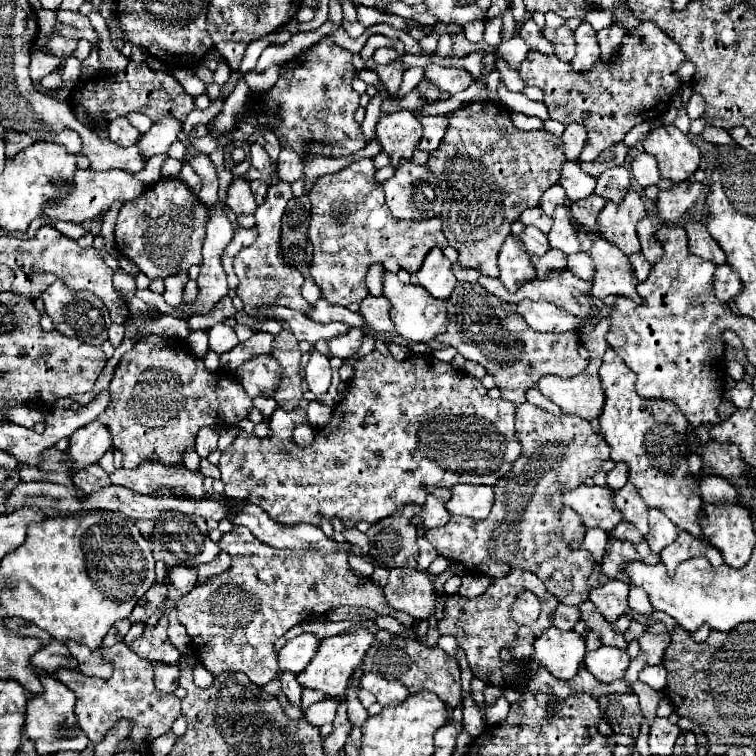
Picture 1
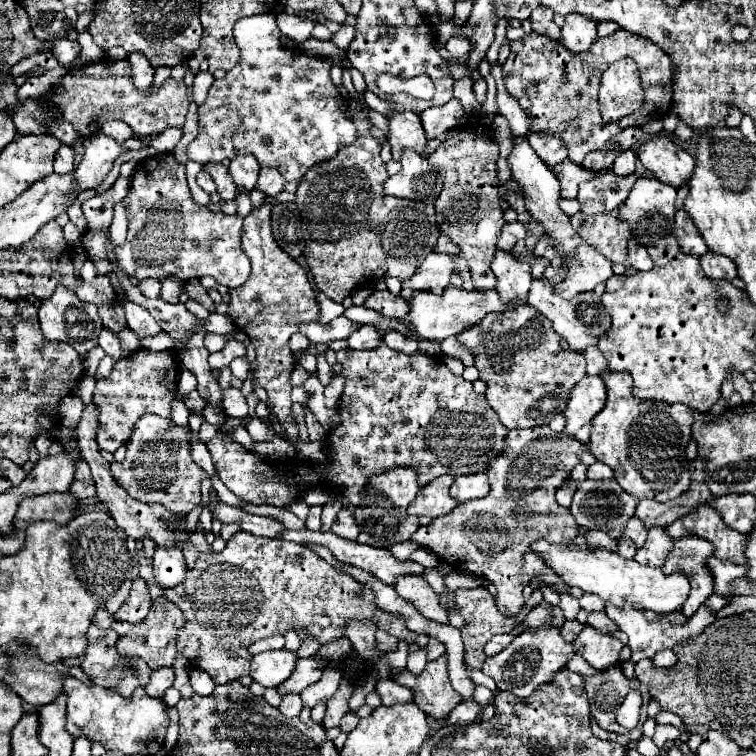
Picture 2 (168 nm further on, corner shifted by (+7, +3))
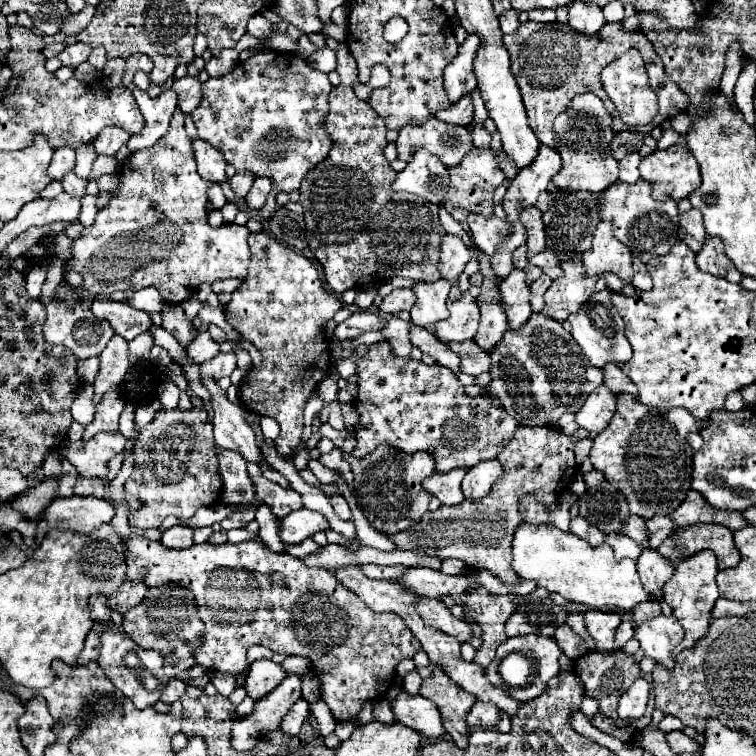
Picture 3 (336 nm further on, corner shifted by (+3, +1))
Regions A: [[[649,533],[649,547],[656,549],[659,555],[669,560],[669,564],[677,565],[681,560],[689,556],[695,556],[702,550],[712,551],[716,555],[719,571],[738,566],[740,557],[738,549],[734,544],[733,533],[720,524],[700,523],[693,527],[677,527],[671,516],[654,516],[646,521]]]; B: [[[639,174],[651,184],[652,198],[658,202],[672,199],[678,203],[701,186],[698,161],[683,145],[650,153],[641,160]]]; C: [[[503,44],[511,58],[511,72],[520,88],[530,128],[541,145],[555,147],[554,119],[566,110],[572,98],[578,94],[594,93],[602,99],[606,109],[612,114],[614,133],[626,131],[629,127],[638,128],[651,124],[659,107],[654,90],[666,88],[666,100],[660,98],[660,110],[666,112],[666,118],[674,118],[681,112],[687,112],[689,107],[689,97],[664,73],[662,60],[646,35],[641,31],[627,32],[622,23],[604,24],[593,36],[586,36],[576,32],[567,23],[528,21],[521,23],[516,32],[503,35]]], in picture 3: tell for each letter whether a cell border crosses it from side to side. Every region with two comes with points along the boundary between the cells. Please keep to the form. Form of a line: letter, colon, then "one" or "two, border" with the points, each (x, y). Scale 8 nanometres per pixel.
A: two, border (677, 527), (667, 538), (657, 549)
B: one
C: two, border (653, 90), (648, 83), (643, 59), (630, 47), (601, 70), (602, 89), (628, 127)

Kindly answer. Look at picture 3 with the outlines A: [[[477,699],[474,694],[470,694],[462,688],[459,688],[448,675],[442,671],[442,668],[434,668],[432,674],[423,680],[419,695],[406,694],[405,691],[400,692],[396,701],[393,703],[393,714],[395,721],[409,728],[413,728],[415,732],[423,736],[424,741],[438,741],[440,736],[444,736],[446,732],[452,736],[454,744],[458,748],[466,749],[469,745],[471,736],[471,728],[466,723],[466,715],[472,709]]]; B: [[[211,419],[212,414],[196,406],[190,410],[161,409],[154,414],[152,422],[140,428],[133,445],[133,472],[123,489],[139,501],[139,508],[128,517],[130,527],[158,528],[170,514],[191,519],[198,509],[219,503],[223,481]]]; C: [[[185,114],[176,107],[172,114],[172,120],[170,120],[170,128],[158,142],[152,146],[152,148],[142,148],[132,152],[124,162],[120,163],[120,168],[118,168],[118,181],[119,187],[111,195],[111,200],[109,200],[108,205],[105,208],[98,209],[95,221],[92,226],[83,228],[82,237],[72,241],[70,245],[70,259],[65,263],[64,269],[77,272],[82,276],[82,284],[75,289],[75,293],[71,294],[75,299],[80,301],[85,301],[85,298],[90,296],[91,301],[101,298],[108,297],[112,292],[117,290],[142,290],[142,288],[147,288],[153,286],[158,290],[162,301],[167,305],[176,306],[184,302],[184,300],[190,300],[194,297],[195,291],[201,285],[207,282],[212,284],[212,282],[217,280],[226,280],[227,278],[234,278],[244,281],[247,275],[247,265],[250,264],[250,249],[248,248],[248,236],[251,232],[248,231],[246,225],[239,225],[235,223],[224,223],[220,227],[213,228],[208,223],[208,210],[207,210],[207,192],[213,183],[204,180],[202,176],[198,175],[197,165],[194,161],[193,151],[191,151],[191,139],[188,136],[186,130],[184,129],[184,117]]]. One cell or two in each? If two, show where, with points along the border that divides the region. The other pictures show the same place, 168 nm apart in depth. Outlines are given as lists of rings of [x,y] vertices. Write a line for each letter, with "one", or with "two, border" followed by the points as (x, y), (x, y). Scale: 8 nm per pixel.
A: two, border (419, 695), (429, 699), (438, 708), (442, 723), (447, 731)
B: one
C: one

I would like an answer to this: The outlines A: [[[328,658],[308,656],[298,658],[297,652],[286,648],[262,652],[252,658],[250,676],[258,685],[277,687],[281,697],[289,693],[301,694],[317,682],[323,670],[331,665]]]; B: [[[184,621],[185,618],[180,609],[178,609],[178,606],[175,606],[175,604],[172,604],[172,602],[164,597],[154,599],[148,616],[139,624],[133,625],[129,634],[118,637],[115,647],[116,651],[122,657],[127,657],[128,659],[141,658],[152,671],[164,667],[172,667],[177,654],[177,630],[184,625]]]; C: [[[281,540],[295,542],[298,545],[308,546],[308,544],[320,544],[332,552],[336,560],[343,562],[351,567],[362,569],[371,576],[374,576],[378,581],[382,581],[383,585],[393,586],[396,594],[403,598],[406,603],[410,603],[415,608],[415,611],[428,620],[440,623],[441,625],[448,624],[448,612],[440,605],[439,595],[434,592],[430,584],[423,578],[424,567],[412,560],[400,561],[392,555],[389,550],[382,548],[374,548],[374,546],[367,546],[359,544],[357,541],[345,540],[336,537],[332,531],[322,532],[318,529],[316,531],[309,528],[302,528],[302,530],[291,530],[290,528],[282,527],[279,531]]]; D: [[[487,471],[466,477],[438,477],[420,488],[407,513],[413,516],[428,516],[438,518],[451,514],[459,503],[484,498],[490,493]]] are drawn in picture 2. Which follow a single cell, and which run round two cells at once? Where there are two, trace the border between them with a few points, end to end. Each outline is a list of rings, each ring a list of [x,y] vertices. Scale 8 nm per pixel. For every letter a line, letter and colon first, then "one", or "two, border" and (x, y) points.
A: two, border (299, 658), (293, 671), (276, 686)
B: one
C: two, border (422, 575), (400, 574), (394, 580), (393, 585)
D: two, border (455, 479), (451, 483), (448, 492), (459, 502)

